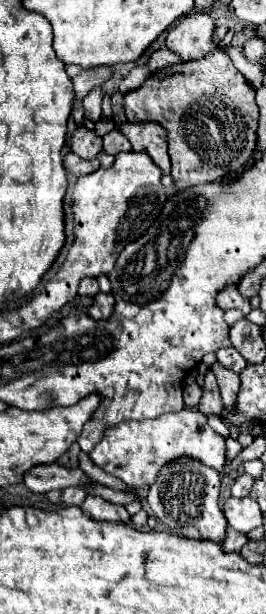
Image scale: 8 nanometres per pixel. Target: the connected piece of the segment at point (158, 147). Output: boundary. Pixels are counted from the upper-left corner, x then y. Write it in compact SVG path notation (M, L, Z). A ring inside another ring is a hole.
M122 124L120 130L132 142L134 150L146 150L152 160L162 168L164 174L170 174L170 156L168 156L168 134L160 124Z

